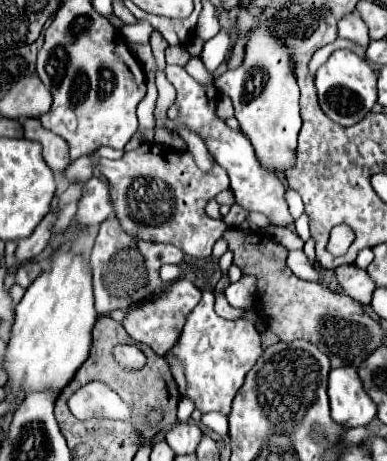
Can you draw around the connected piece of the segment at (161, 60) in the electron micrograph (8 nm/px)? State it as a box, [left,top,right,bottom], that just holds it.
[150,30,169,71]

